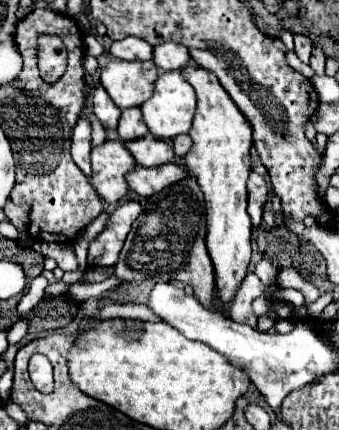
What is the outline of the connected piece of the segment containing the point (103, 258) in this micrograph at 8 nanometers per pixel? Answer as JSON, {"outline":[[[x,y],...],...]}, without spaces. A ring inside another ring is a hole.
{"outline":[[[126,200],[122,202],[108,218],[104,230],[90,242],[88,248],[88,266],[114,266],[120,254],[120,248],[130,232],[132,222],[142,212],[140,202]]]}

